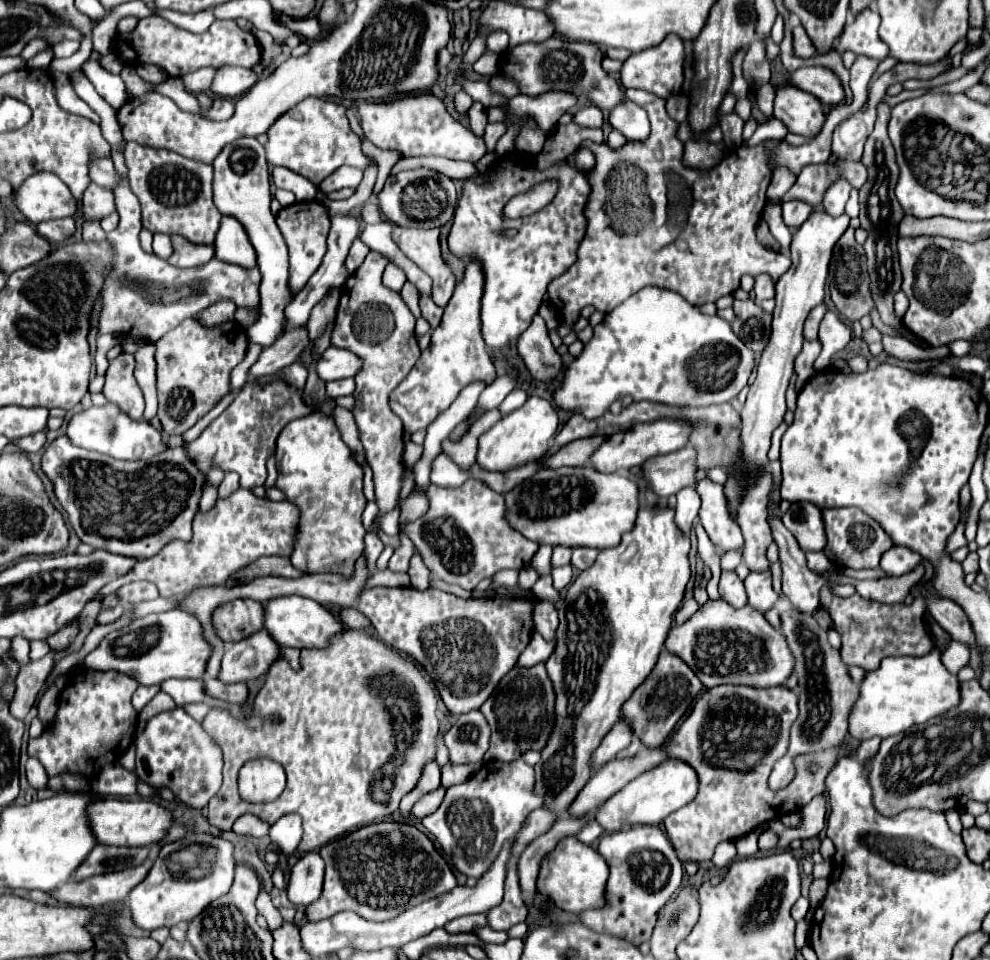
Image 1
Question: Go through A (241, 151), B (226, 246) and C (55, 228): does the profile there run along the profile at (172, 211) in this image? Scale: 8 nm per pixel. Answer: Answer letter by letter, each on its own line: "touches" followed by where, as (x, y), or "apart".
A: touches (213, 192)
B: touches (217, 230)
C: apart

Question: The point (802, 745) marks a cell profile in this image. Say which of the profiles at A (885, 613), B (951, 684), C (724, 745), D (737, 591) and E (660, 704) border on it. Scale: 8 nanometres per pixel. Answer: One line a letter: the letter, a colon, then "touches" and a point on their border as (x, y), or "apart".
A: touches (842, 659)
B: touches (853, 708)
C: touches (798, 711)
D: apart
E: apart

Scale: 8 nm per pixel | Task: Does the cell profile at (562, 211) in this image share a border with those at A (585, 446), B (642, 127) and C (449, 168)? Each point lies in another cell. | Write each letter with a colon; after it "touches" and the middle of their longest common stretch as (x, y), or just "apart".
A: apart
B: apart
C: touches (463, 186)

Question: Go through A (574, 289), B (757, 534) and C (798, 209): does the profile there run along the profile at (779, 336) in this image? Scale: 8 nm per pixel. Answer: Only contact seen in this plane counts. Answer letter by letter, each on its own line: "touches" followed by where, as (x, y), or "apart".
A: touches (788, 268)
B: touches (745, 496)
C: touches (806, 219)

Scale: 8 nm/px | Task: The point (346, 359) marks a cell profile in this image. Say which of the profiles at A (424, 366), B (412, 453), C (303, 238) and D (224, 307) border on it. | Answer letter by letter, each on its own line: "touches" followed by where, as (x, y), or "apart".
A: apart
B: apart
C: apart
D: apart

